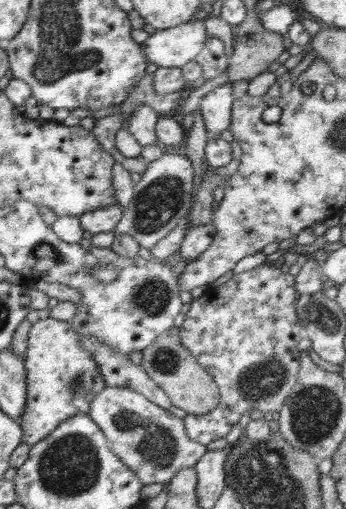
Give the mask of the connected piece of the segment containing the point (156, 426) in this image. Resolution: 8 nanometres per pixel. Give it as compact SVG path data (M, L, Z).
M106 386L100 390L91 401L87 415L103 431L111 452L135 472L143 485L168 485L175 478L175 472L194 468L207 451L207 445L187 435L183 419L173 416L127 387Z

